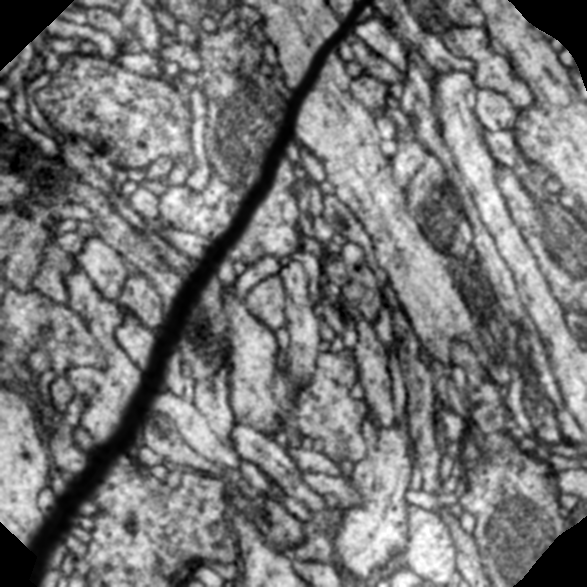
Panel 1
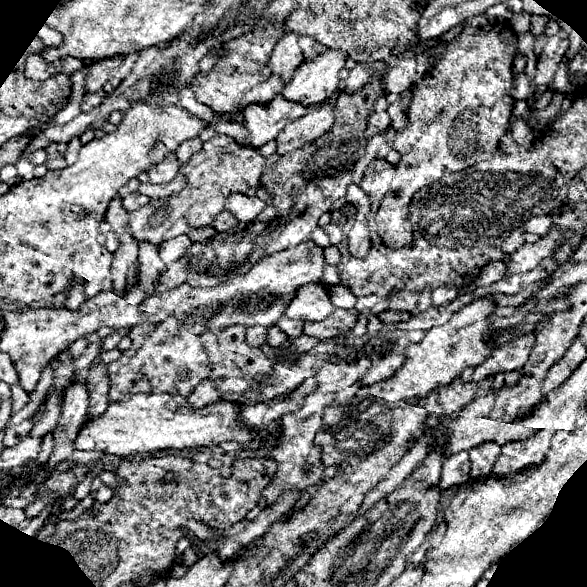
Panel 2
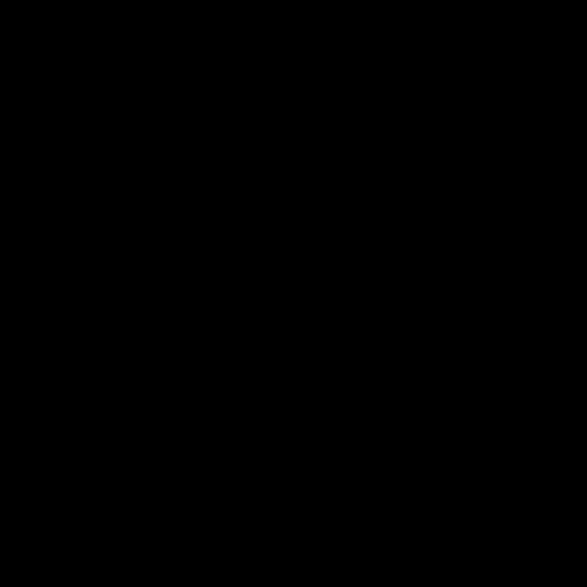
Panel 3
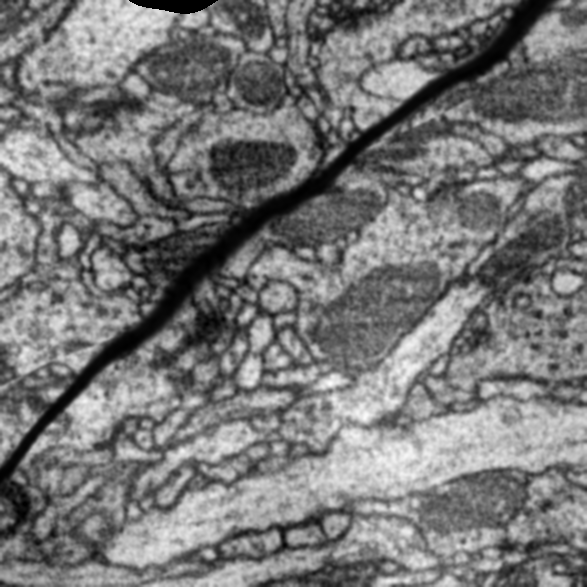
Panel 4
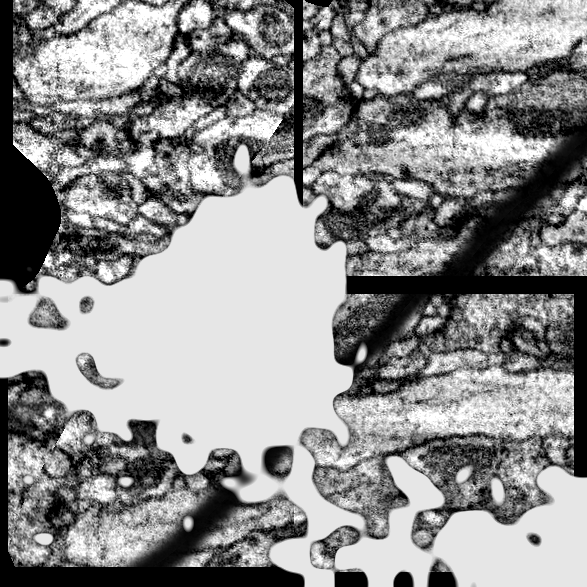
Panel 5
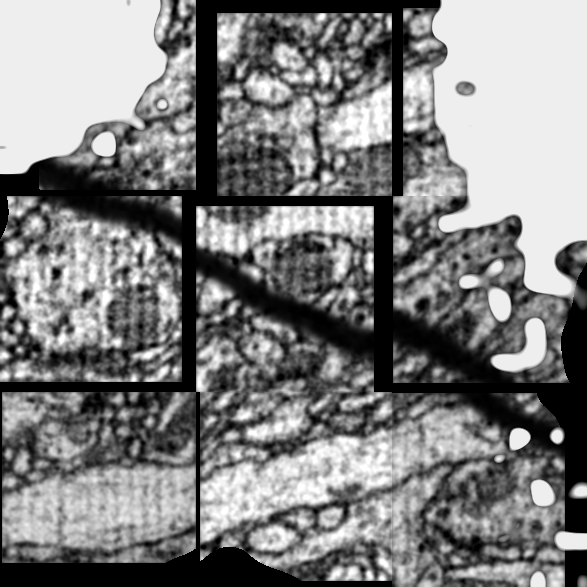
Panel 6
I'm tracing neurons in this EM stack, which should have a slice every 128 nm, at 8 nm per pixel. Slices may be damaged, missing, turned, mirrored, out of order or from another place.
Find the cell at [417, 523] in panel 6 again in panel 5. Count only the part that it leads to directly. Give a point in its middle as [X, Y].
[367, 497]

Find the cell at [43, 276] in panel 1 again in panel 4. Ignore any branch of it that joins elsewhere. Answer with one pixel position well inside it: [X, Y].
[123, 179]

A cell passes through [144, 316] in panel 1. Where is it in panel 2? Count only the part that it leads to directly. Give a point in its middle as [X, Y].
[318, 120]

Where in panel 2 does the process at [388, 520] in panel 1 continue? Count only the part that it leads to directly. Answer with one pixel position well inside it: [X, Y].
[149, 424]

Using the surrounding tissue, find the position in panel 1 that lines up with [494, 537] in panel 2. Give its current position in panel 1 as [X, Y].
[568, 117]

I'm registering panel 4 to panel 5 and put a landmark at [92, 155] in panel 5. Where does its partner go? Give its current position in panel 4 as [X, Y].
[81, 156]

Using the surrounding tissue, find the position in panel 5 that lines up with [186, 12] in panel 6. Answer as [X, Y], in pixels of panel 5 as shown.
[182, 25]

